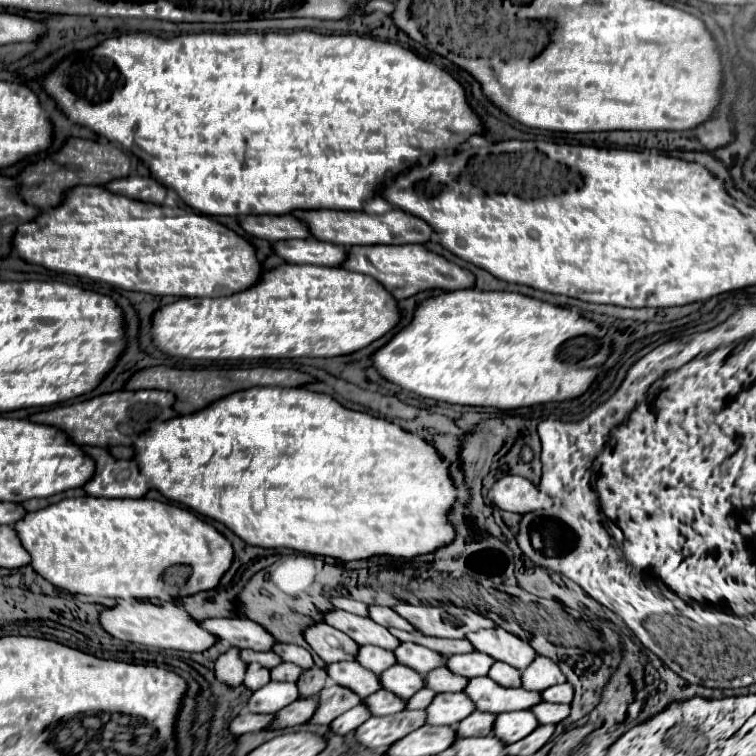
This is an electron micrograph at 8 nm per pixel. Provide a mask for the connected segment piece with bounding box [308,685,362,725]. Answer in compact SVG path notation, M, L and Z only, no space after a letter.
M332 685L332 687L322 689L316 699L318 699L318 707L316 707L314 715L308 721L312 725L330 725L332 719L336 719L344 711L356 707L362 701L350 689L338 687L338 685Z

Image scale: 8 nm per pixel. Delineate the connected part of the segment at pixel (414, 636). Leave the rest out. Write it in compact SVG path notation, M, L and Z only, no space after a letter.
M389 628L389 631L397 637L401 642L410 641L412 643L418 643L418 645L424 645L444 657L450 657L450 655L456 655L456 653L470 653L474 651L470 647L470 643L466 643L466 639L434 639L434 637L422 637L422 634L417 631L411 633L402 631L396 628Z

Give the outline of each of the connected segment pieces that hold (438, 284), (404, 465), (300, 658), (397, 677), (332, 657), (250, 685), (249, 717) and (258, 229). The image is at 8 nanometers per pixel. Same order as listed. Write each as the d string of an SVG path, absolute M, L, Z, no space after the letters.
M354 245L346 249L346 259L342 263L344 269L364 273L374 277L394 299L406 299L412 297L424 289L444 289L444 291L456 291L456 289L468 289L474 287L474 275L466 269L446 261L440 255L430 253L422 245Z
M250 387L244 391L230 393L196 413L168 419L140 433L138 439L132 443L132 449L134 449L134 461L140 469L140 475L146 477L146 481L156 491L160 491L170 501L182 503L188 509L226 525L234 535L238 535L242 541L250 545L286 547L286 549L294 549L308 555L330 555L340 561L356 561L356 559L368 559L372 555L392 555L392 557L412 559L416 555L424 555L442 545L448 545L454 539L454 529L448 523L446 513L454 505L456 493L448 477L448 465L442 463L436 451L424 439L402 431L398 425L388 423L386 419L378 419L368 413L346 409L338 401L334 401L330 395L314 393L304 387L292 387L292 389Z
M274 643L272 651L276 655L282 657L282 661L290 661L294 665L298 665L300 669L310 669L314 665L312 655L308 649L300 647L300 645L290 645L290 643Z
M402 665L388 667L384 673L380 673L380 685L382 685L382 689L398 695L400 699L410 699L410 695L414 695L414 691L424 687L422 675L418 675L416 671L410 671L408 667L402 667Z
M326 623L310 625L304 629L302 635L304 641L316 651L316 655L326 663L352 661L358 651L358 645L348 635Z
M248 665L246 675L244 675L244 687L250 691L256 691L260 687L264 687L270 681L270 671L258 665Z
M240 713L238 717L234 717L228 725L228 731L232 735L244 735L244 733L254 733L254 731L260 731L264 729L270 721L272 721L274 715L256 715L256 713Z
M248 215L238 219L238 225L252 237L266 241L274 239L306 239L308 229L290 215Z

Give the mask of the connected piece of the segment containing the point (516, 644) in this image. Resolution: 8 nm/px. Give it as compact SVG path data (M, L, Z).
M480 629L474 633L468 633L466 639L472 643L472 647L480 653L490 655L496 661L510 663L514 669L524 669L530 665L536 657L534 649L528 645L528 641L504 631L504 629Z

